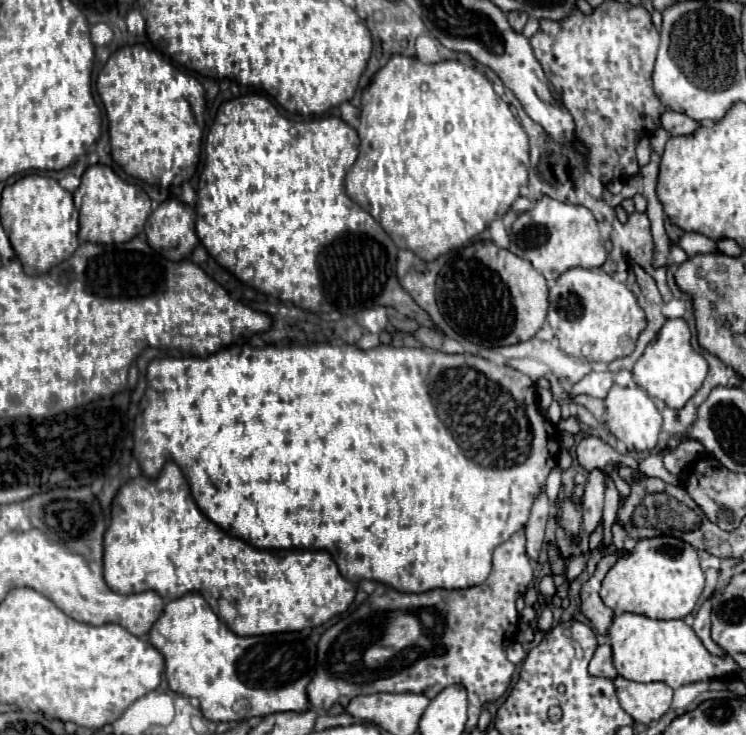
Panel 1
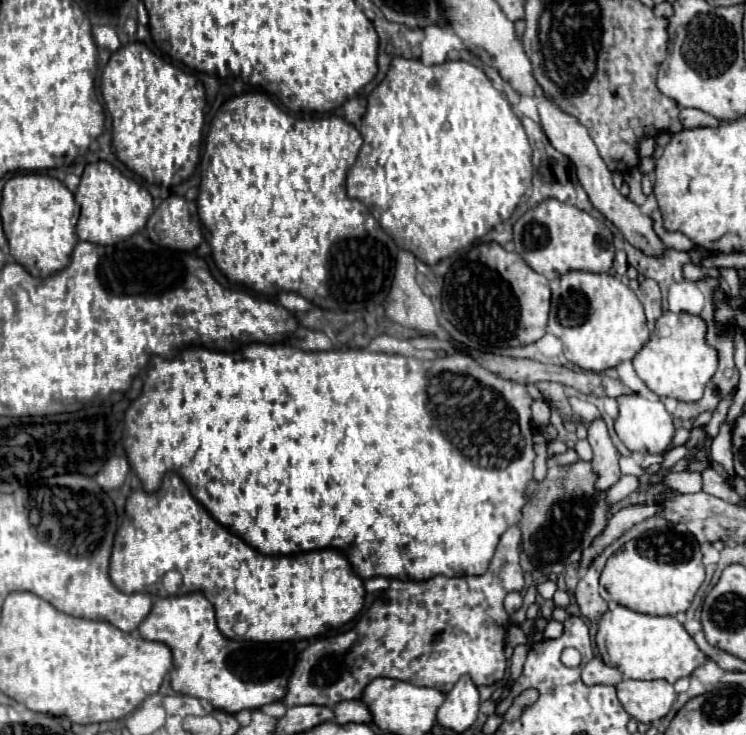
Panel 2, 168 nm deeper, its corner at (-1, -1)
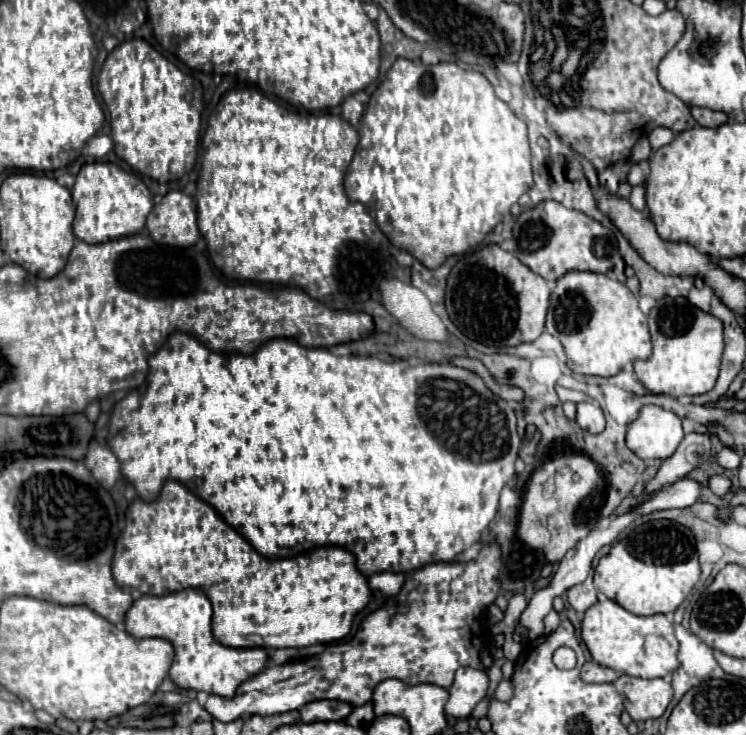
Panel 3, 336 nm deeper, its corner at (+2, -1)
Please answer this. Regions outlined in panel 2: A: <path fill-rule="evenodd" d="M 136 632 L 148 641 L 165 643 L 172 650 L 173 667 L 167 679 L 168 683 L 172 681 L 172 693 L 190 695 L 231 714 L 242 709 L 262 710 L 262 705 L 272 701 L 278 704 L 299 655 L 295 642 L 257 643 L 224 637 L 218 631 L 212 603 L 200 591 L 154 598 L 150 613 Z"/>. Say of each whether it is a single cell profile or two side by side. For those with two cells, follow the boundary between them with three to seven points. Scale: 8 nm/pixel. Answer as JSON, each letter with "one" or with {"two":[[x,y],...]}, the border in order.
{"A":"one"}

